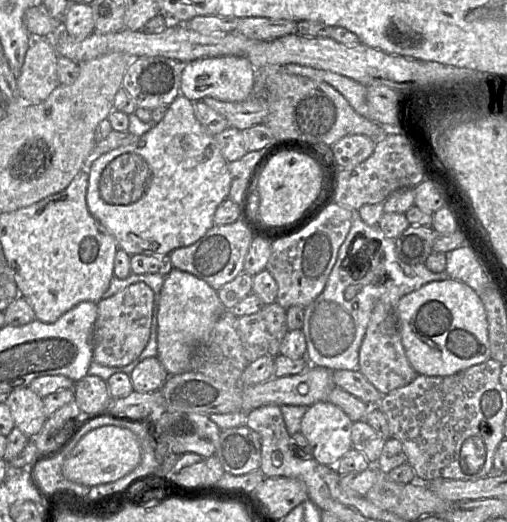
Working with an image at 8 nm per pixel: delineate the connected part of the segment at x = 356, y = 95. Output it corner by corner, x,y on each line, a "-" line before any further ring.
299,64
284,65
290,74
307,77
331,85
349,102
351,107
360,115
368,118
368,105
366,101
366,86
340,74
319,70

